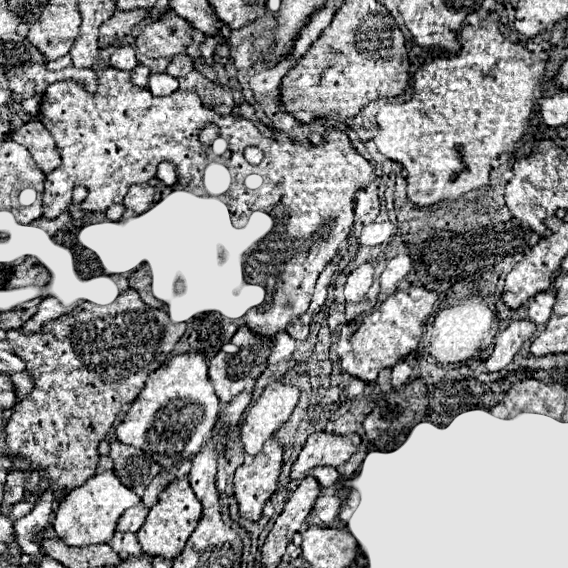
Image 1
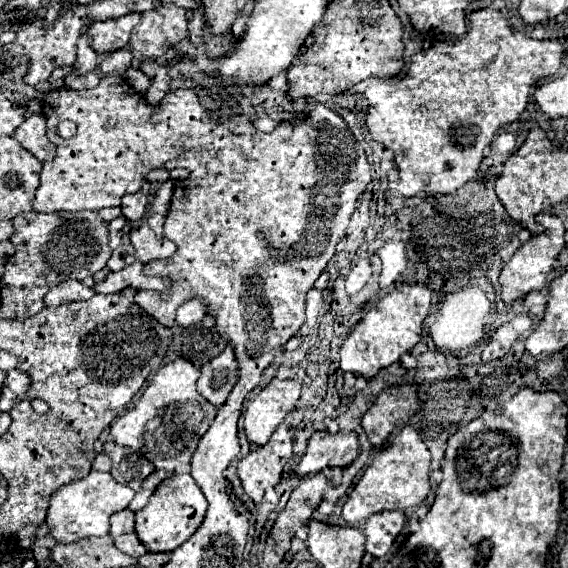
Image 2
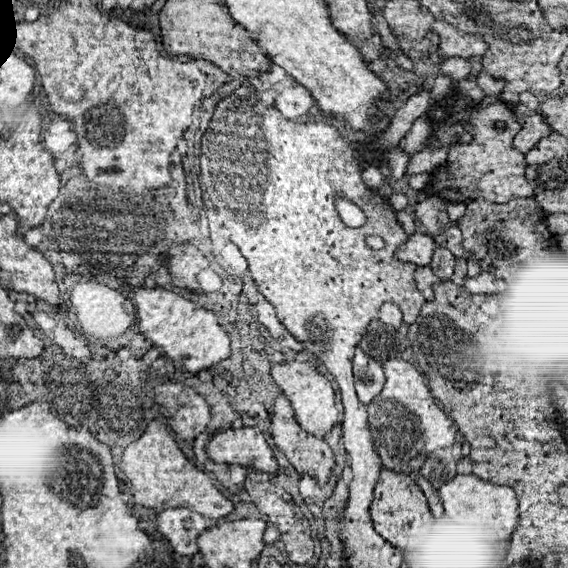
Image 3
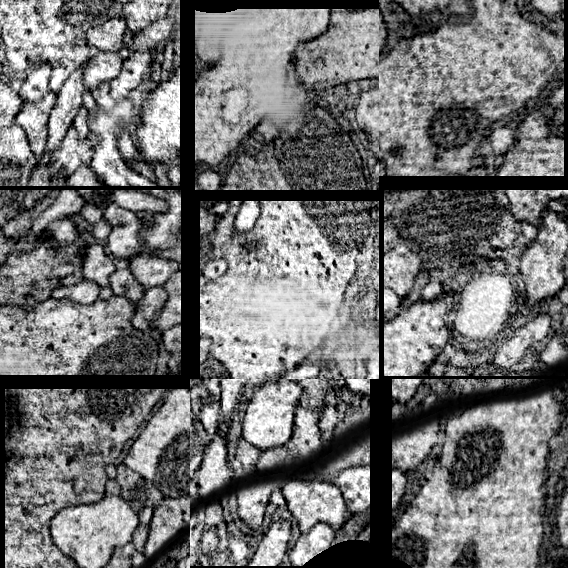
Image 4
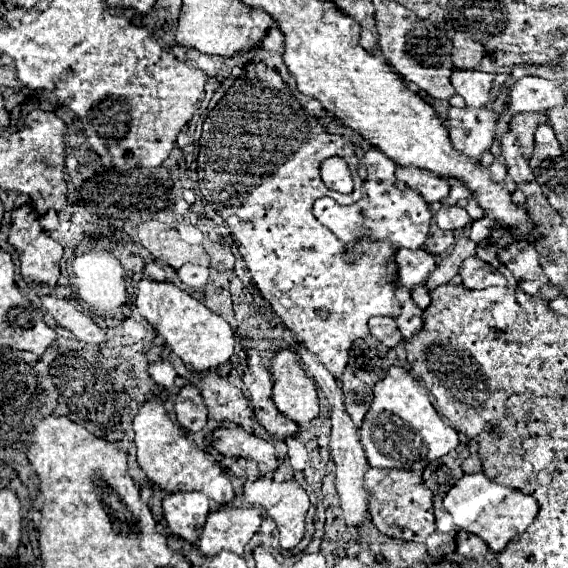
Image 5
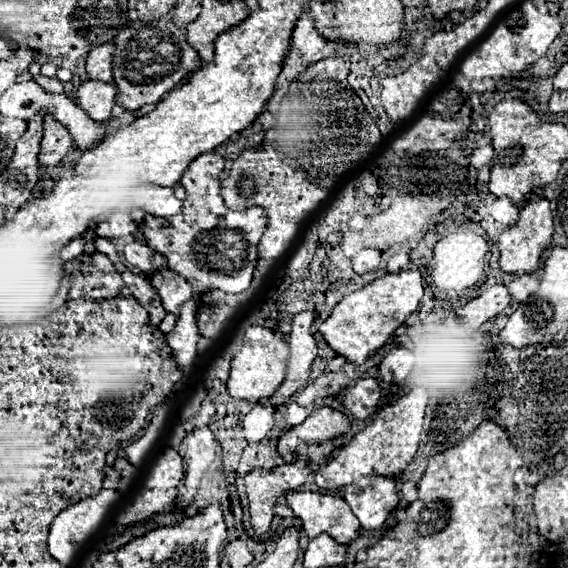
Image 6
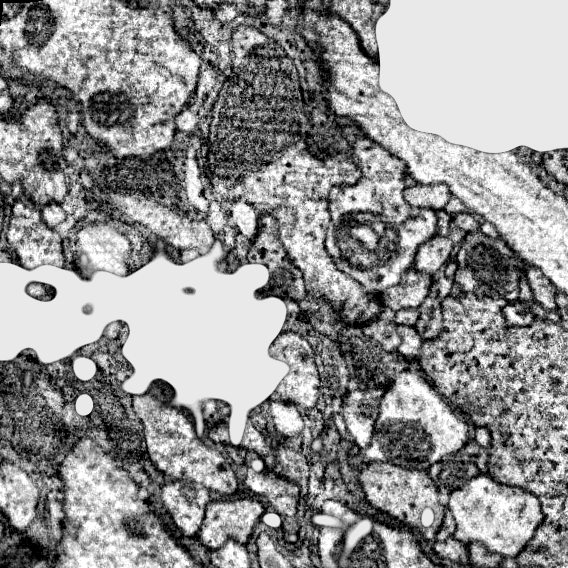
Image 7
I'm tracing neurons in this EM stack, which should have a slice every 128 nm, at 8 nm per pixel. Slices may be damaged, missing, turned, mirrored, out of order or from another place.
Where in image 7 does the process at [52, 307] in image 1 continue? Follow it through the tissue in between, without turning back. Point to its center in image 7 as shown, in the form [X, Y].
[487, 267]

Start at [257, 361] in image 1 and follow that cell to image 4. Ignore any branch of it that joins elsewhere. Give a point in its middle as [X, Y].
[204, 399]

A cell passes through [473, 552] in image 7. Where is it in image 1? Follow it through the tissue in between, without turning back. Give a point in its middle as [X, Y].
[132, 521]

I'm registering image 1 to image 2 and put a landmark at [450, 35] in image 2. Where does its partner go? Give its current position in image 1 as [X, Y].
[449, 42]

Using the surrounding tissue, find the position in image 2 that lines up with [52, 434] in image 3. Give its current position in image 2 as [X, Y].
[506, 426]

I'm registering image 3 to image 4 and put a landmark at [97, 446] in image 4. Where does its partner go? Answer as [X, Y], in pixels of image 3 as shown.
[478, 424]

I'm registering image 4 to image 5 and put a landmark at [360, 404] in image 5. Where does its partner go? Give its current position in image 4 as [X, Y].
[201, 414]

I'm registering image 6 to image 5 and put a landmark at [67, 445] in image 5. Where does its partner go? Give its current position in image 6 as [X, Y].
[495, 441]

